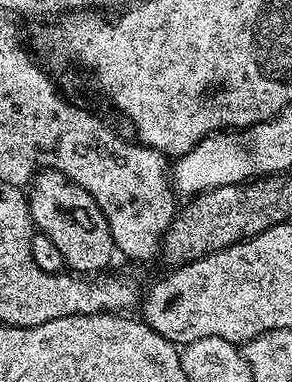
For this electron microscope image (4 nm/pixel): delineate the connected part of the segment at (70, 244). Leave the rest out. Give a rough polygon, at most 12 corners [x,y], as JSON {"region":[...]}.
{"region":[[40,170],[32,225],[72,273],[99,274],[117,249],[89,190]]}

